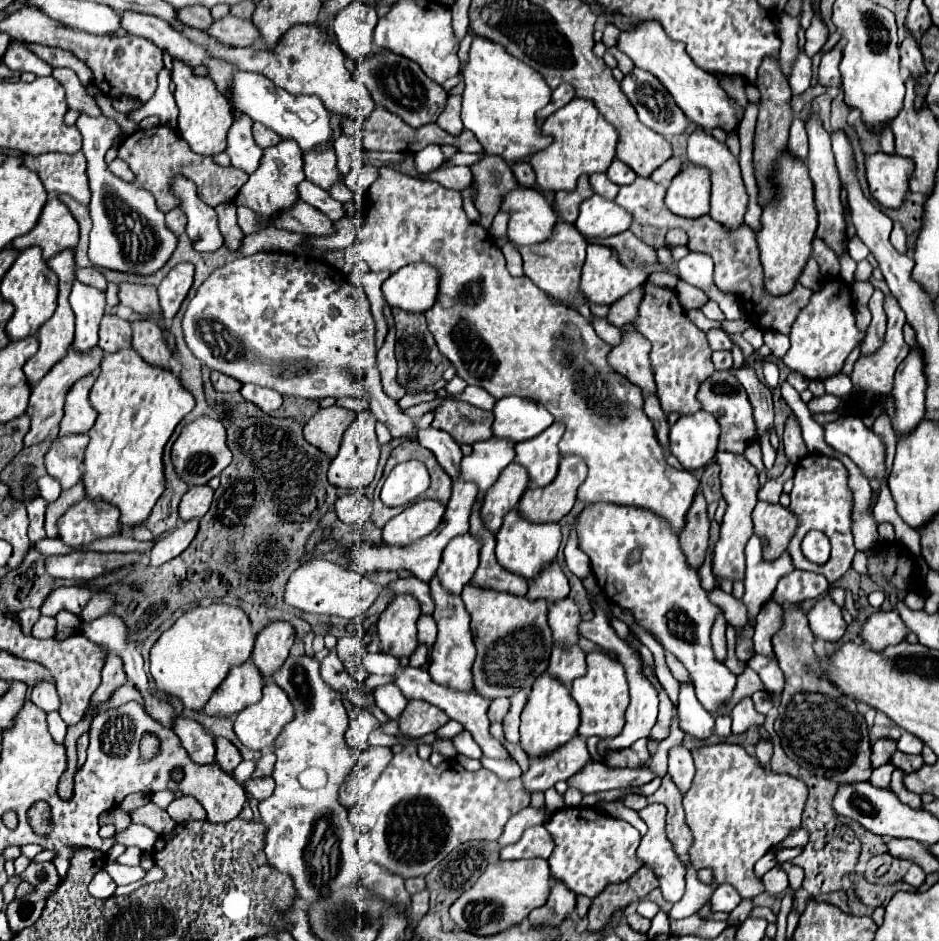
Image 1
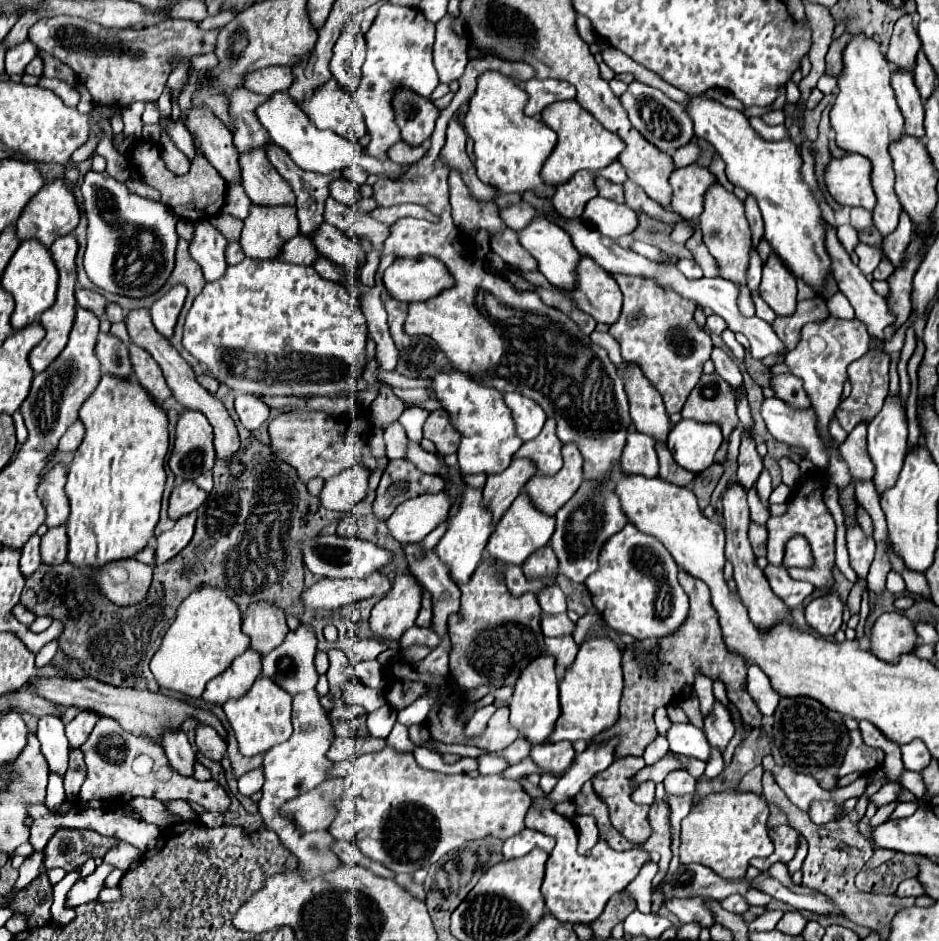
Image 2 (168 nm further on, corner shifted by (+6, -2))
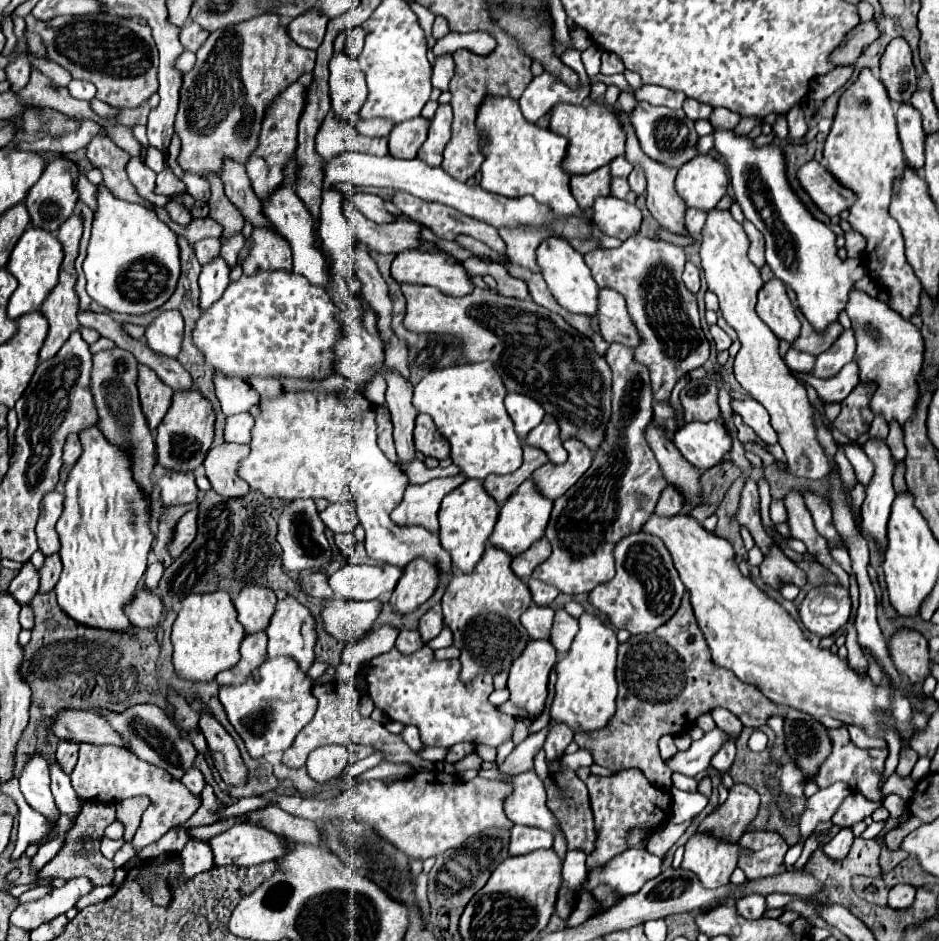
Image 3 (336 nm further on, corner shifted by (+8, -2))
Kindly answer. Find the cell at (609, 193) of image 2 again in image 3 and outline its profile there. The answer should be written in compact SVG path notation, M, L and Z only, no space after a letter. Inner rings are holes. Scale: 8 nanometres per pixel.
M613 178L611 180L611 194L625 200L625 202L635 202L637 200L637 194L629 188L627 178Z

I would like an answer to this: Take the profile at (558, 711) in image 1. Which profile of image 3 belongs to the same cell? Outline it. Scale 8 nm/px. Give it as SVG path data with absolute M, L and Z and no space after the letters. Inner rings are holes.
M531 640L509 672L511 702L537 718L545 708L549 672L557 662L557 650L551 640Z

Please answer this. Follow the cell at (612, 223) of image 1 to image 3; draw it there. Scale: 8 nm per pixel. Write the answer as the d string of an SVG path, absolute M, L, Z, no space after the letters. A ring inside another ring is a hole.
M605 196L605 198L597 198L591 212L601 232L609 236L627 240L629 236L635 236L639 232L641 212L635 204L629 204L615 196Z

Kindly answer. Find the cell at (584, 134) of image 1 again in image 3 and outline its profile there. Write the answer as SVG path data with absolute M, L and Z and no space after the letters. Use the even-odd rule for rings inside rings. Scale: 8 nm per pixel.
M591 102L591 104L561 104L551 110L551 132L561 134L569 138L567 158L565 158L565 170L569 174L589 174L605 164L609 164L613 158L625 154L625 138L627 132L623 124L617 120L615 108Z

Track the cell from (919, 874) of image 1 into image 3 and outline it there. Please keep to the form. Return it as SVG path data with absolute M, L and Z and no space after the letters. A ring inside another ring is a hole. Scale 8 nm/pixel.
M895 884L889 892L889 908L905 910L915 900L915 888L909 884Z

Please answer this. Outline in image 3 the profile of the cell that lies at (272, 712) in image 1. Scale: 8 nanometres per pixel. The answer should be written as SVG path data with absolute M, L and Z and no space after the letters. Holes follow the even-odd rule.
M289 656L267 658L251 676L237 686L221 686L219 700L225 706L227 718L243 738L251 758L261 758L267 752L285 752L299 730L313 718L317 700L311 694L313 680L299 670Z

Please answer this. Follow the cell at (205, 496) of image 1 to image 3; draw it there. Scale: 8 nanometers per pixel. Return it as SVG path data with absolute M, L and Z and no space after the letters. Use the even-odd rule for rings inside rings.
M165 470L165 474L159 478L157 484L161 488L161 500L167 508L175 504L189 504L199 494L193 472Z

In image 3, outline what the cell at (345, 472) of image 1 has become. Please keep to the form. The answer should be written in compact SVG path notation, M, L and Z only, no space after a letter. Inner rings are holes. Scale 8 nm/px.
M329 504L325 512L321 512L323 524L333 534L353 534L357 528L357 514L353 504Z

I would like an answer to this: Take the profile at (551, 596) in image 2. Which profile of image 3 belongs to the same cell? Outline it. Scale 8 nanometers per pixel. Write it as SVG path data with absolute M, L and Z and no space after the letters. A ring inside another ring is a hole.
M529 578L527 584L529 584L529 590L531 590L533 602L539 604L539 606L549 606L557 598L557 594L559 594L559 590L555 586L545 584L541 580L535 580L535 578Z

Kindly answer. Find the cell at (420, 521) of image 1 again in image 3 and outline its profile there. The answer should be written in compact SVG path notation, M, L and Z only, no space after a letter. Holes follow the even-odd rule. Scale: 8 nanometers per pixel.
M465 474L435 478L421 486L407 486L401 504L391 512L391 520L399 526L423 526L431 532L439 530L437 510L441 500L465 482Z

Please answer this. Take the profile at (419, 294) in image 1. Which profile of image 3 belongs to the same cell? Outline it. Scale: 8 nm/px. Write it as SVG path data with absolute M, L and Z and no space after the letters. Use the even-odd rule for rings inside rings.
M407 250L399 252L393 260L391 274L399 284L425 284L425 286L435 286L443 294L449 296L467 296L475 288L471 282L471 274L463 268L463 264L455 262L451 256L439 250Z

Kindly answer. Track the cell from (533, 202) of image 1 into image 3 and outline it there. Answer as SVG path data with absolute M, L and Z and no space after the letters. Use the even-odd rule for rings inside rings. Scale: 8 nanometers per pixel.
M551 238L537 248L537 262L543 268L543 278L551 290L551 294L565 310L569 310L573 314L585 314L589 318L595 318L599 286L595 284L591 270L583 260L583 254L575 252L565 240Z

